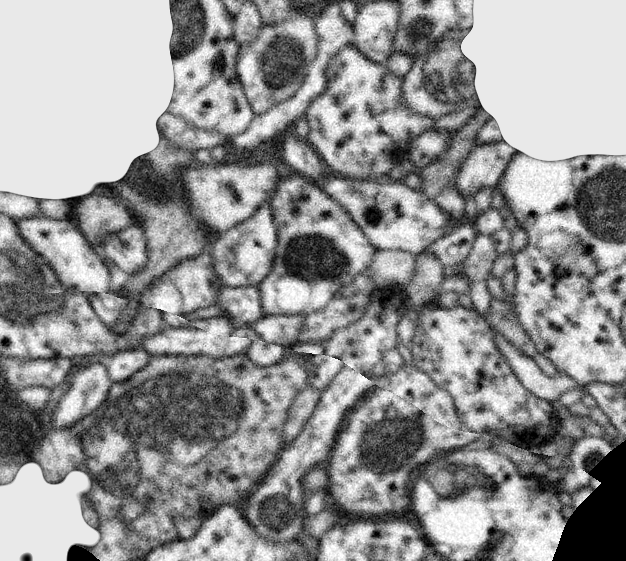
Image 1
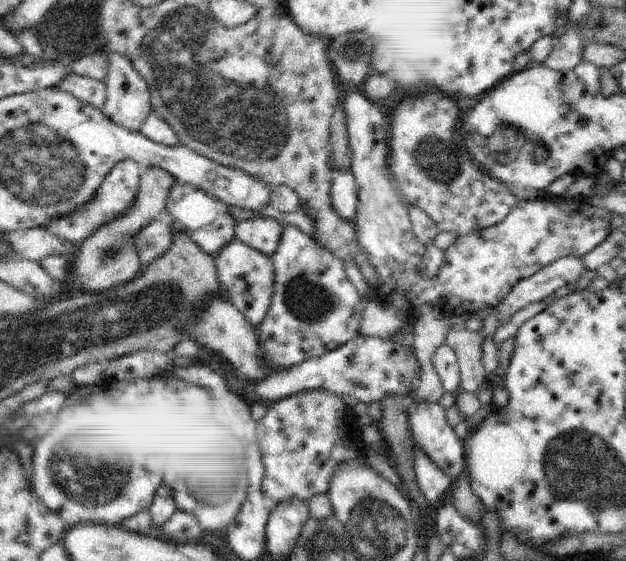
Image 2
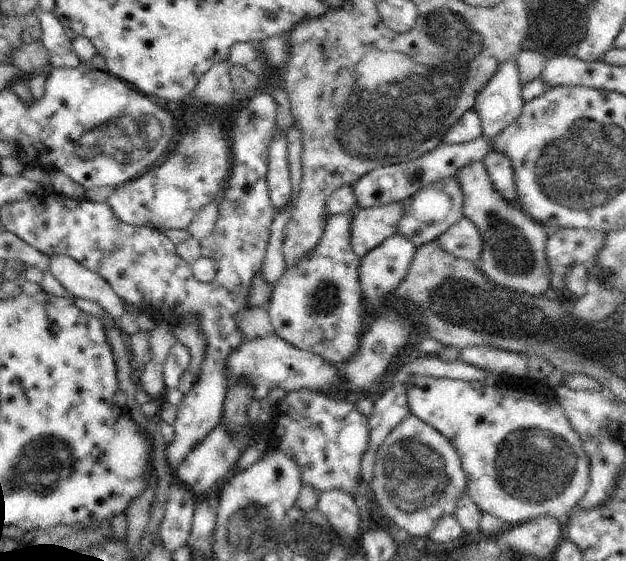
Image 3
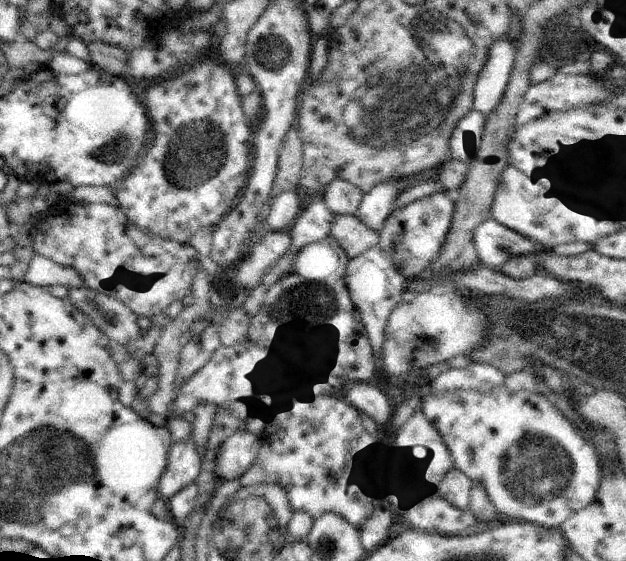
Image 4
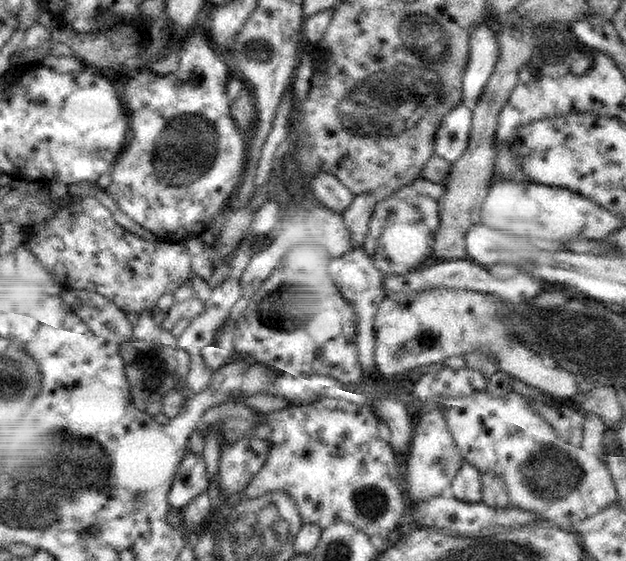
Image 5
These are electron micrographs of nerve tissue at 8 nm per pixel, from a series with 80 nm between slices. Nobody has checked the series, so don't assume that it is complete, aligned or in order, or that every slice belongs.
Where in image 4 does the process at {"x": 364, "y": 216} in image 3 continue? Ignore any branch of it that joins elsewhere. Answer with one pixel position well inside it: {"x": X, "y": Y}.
{"x": 355, "y": 238}

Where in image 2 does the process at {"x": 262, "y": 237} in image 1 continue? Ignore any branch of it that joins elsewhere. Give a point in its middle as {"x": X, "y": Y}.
{"x": 245, "y": 276}

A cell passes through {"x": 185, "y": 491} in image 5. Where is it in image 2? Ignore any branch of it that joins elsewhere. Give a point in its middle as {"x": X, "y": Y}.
{"x": 432, "y": 435}

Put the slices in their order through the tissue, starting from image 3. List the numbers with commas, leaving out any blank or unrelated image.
3, 2, 1, 4, 5

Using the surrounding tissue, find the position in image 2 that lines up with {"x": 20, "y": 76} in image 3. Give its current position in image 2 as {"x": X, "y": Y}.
{"x": 605, "y": 76}

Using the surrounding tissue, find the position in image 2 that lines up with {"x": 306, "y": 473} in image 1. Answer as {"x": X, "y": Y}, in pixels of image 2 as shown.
{"x": 366, "y": 98}

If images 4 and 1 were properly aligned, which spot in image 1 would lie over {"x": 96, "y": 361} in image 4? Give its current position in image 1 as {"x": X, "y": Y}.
{"x": 534, "y": 283}

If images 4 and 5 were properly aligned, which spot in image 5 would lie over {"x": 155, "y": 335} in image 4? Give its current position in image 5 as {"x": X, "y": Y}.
{"x": 143, "y": 332}

